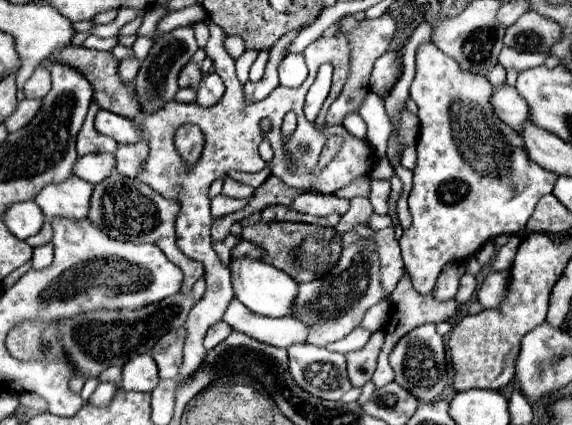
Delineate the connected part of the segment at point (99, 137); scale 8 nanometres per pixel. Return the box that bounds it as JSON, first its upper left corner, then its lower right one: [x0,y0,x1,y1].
[78,102,116,156]

